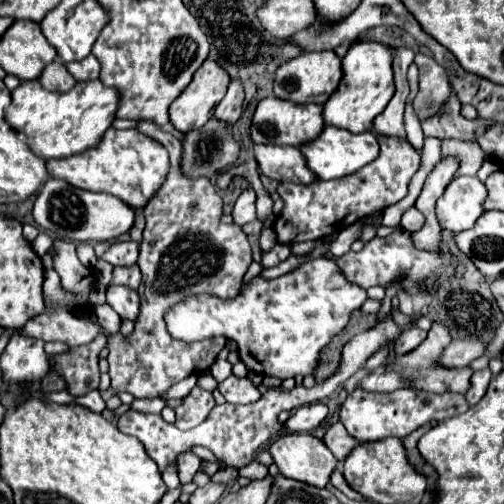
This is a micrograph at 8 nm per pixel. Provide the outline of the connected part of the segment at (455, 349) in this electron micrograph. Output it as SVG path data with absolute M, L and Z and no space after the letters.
M455 340L443 350L443 356L439 356L439 364L443 368L463 368L483 352L485 346L479 340Z

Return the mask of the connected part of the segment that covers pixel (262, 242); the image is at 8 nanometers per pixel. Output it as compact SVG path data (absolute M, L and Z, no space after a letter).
M265 228L261 231L261 236L259 240L259 245L262 250L262 253L267 253L272 250L276 245L276 233L273 228Z

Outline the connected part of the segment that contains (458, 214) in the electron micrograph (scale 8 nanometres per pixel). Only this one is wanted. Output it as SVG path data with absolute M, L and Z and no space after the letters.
M471 176L453 178L443 196L437 200L437 220L441 228L451 232L463 232L475 224L475 220L483 214L483 200L487 196L485 184Z

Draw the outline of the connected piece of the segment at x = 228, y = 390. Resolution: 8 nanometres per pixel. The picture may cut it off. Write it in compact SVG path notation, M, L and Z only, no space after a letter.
M229 376L227 380L223 380L219 384L219 392L231 404L249 404L259 400L261 396L261 392L251 384L249 378L237 378L237 376Z

